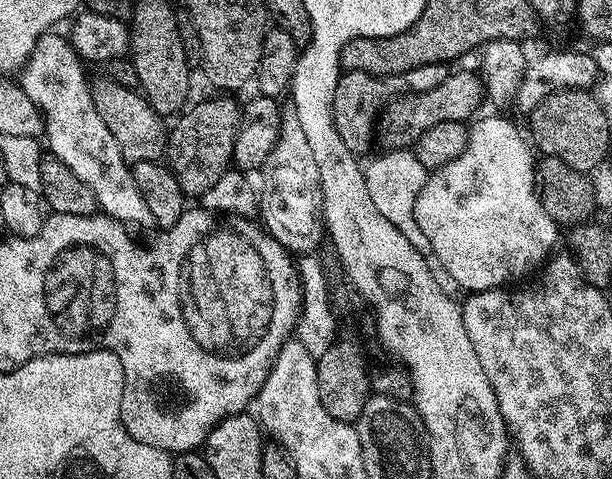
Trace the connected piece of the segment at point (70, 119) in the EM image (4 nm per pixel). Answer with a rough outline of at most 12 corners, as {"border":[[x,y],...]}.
{"border":[[42,34],[19,85],[48,153],[100,213],[152,227],[68,37]]}

